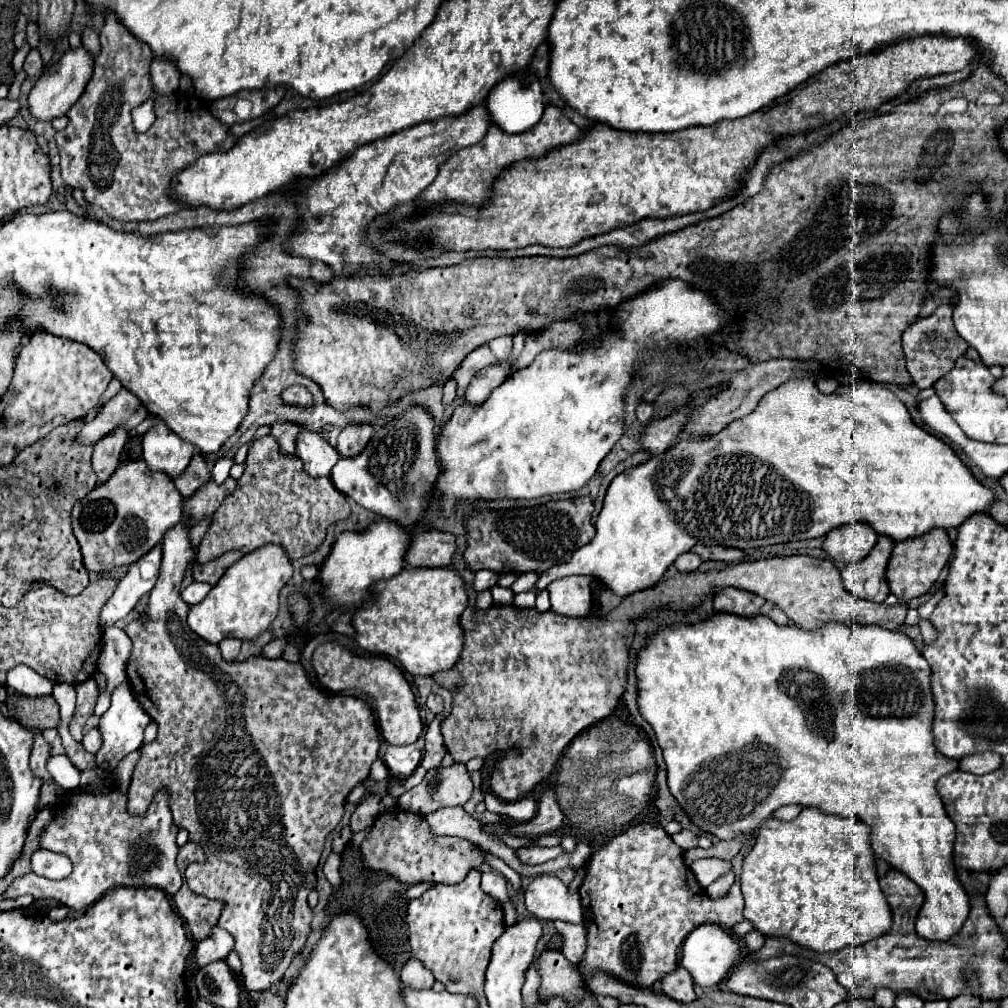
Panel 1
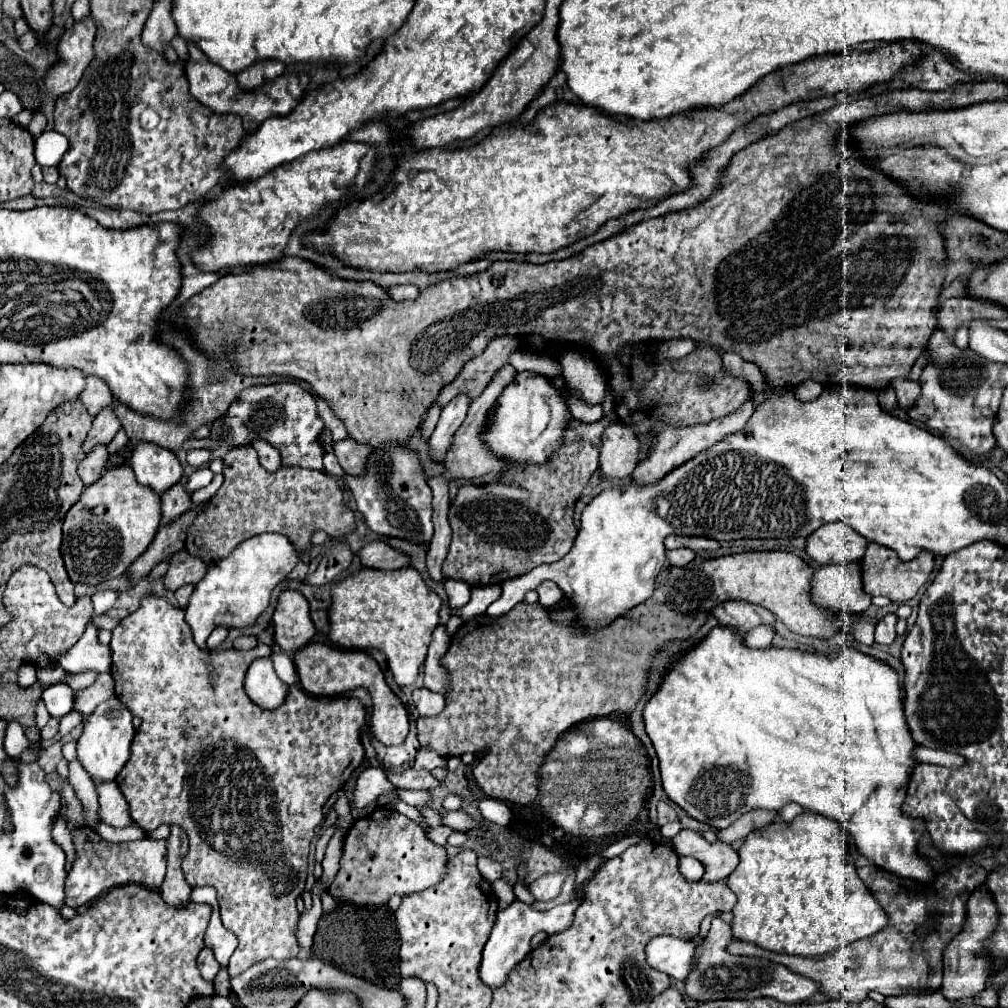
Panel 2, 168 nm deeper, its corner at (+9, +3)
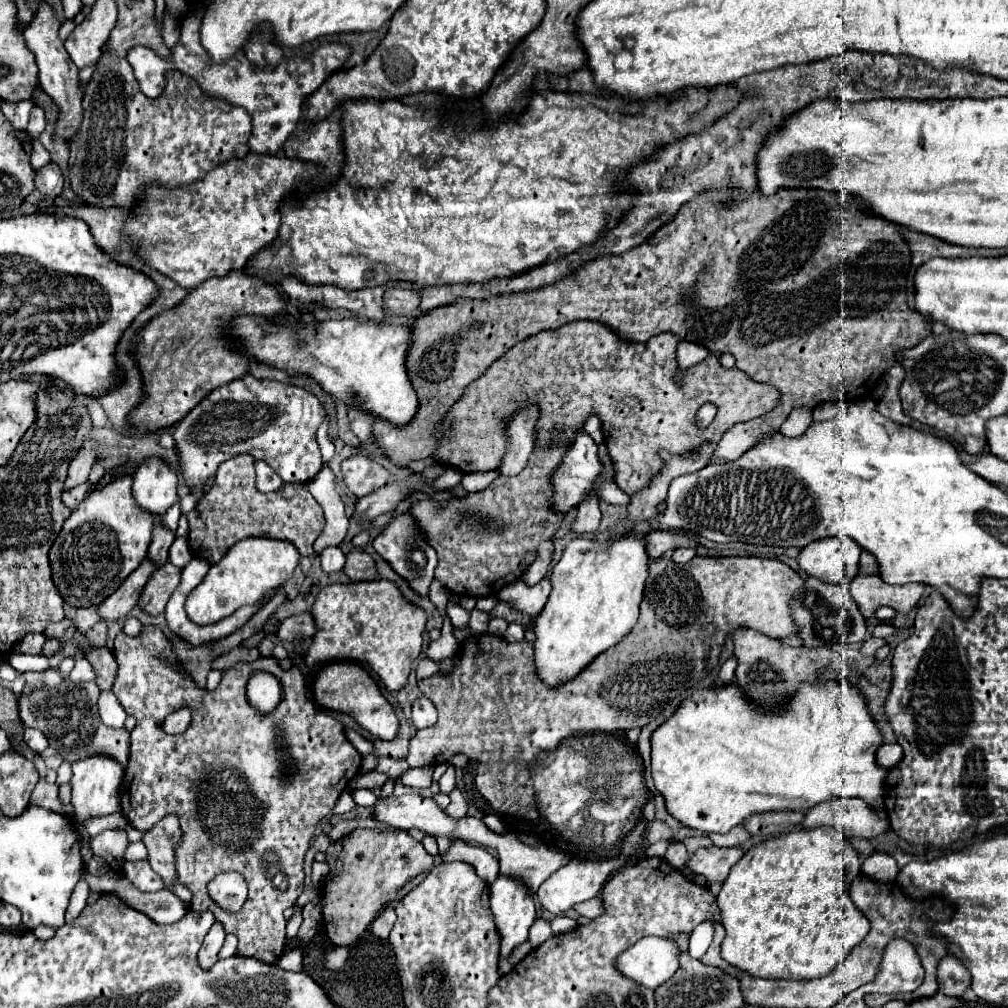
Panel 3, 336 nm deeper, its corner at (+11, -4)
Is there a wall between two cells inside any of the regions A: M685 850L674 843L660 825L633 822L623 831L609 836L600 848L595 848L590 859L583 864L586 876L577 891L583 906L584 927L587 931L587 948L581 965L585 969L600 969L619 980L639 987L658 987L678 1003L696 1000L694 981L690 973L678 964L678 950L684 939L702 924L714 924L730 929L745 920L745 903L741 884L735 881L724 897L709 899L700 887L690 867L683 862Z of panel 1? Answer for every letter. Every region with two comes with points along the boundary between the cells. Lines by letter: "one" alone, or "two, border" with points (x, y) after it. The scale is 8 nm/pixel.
A: two, border (678, 964), (666, 975), (657, 986)

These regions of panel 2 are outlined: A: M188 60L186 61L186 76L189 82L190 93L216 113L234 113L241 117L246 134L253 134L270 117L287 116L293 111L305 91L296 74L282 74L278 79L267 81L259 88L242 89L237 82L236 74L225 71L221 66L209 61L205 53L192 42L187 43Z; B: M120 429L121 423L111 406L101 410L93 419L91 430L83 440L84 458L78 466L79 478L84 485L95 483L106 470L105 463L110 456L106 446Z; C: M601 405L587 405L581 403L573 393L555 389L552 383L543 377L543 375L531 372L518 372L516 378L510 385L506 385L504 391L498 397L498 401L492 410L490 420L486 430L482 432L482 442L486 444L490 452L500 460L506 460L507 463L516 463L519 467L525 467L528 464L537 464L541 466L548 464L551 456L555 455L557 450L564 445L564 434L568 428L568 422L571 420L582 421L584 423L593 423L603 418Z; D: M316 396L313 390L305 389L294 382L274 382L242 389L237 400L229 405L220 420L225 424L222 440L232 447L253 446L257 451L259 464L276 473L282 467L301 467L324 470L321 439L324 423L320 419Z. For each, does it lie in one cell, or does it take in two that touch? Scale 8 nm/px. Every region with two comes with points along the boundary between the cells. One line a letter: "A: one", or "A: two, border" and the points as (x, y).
A: one
B: two, border (105, 446), (97, 444), (84, 456)
C: two, border (563, 393), (567, 406), (573, 419)
D: two, border (249, 443), (257, 438), (266, 440), (280, 454), (282, 466)

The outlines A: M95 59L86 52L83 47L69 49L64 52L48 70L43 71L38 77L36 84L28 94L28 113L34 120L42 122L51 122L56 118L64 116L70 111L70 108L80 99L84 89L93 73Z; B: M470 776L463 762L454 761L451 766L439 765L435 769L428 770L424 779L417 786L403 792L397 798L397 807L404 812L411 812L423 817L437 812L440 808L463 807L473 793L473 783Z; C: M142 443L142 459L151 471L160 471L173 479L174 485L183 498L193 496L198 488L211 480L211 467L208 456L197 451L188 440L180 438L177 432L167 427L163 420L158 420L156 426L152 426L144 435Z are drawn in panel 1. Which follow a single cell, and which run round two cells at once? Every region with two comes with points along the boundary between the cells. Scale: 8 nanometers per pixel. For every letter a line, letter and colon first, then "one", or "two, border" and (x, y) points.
A: one
B: one
C: two, border (197, 451), (185, 467), (185, 470), (173, 479)

